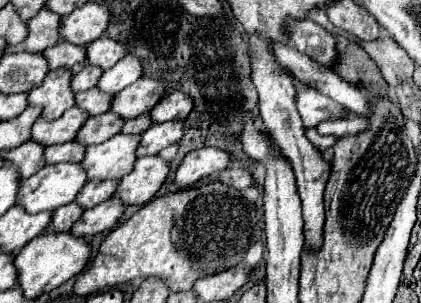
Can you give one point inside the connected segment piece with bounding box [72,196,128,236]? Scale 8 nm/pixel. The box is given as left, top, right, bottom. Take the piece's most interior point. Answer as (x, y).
(102, 217)

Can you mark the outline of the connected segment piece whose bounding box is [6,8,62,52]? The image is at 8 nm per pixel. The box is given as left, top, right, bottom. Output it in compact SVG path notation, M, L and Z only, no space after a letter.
M42 8L28 24L30 28L28 38L16 46L8 46L6 52L20 52L20 50L44 52L46 48L56 46L60 42L60 20L62 16L56 16L46 8Z

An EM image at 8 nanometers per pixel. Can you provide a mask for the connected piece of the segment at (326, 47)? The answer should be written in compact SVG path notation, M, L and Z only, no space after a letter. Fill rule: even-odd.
M292 20L288 26L288 36L294 48L318 64L332 68L338 62L336 36L318 26L312 20Z

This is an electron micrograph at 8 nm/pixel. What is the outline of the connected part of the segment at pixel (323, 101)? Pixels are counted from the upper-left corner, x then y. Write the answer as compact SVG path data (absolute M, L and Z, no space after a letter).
M302 90L298 92L298 110L308 128L316 128L324 120L338 120L348 118L348 110L334 100L328 100L316 90Z

